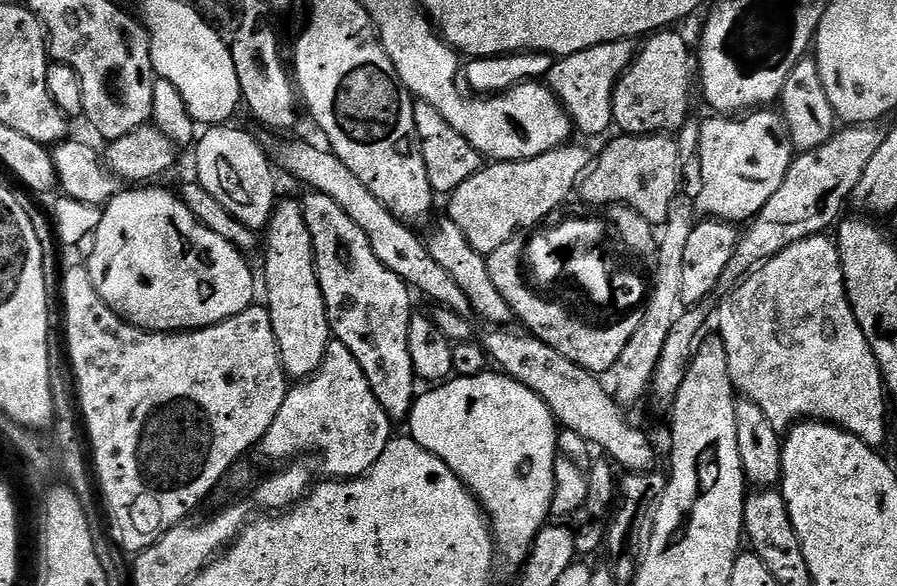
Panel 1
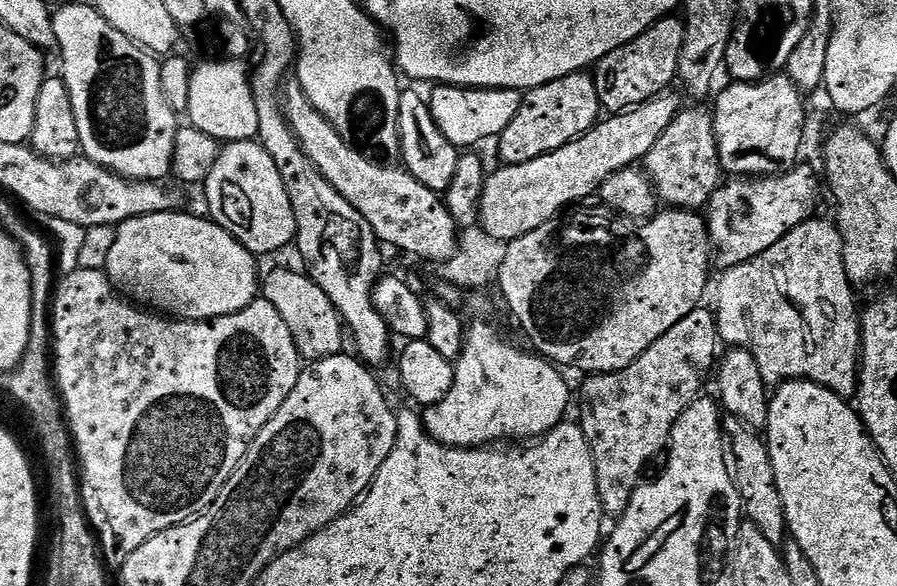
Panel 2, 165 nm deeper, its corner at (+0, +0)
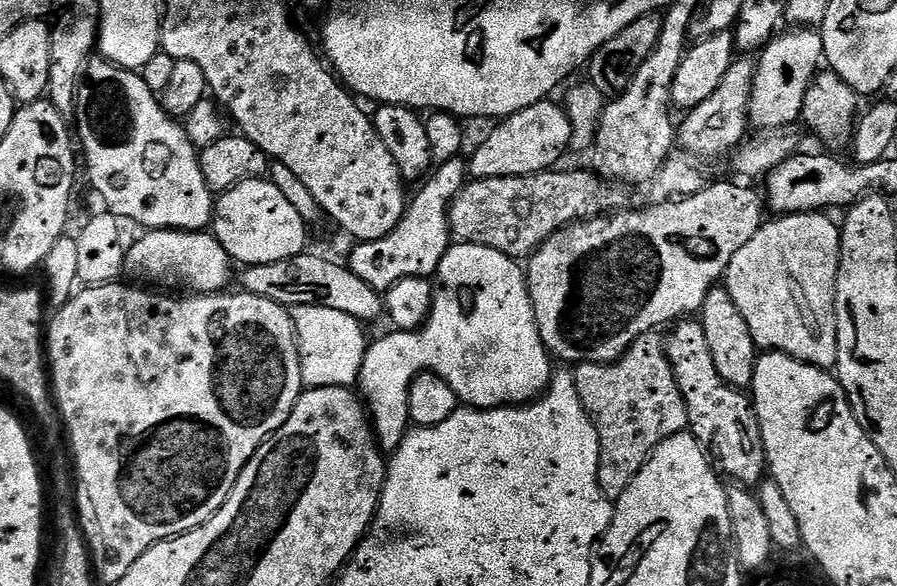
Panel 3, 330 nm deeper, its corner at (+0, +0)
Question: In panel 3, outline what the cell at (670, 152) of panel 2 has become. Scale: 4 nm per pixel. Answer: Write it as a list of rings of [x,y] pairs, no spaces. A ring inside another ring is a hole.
[[[752,58],[733,60],[718,90],[714,90],[714,94],[710,94],[706,102],[691,108],[684,121],[679,121],[678,144],[683,151],[697,156],[701,162],[709,162],[708,160],[716,160],[719,156],[727,157],[740,147],[750,128],[748,107],[752,97],[752,79],[756,74],[756,63]]]

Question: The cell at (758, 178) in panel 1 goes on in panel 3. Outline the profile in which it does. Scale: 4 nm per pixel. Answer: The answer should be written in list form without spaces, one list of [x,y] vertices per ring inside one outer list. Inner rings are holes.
[[[796,28],[788,31],[792,32],[785,31],[777,35],[759,53],[748,107],[748,119],[753,129],[791,129],[792,123],[803,117],[806,90],[810,90],[810,82],[821,71],[824,60],[823,35],[816,28]]]

